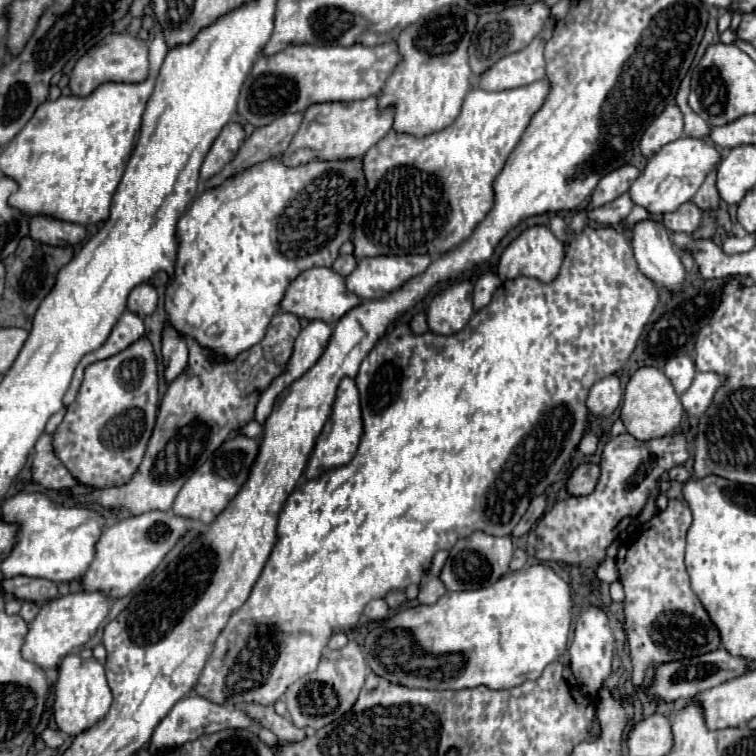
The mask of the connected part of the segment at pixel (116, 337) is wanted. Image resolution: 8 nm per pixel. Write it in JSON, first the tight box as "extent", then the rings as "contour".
{"extent":[63,310,145,408],"contour":[[[125,310],[123,316],[119,318],[119,322],[115,324],[111,336],[107,338],[107,342],[105,342],[101,348],[97,348],[95,352],[89,352],[87,356],[83,356],[83,360],[79,362],[79,366],[77,366],[73,374],[71,388],[67,390],[67,394],[65,394],[65,398],[63,398],[65,408],[75,400],[77,388],[81,386],[81,380],[83,380],[83,370],[85,370],[89,364],[119,354],[121,350],[125,350],[127,346],[131,346],[135,340],[139,340],[143,334],[145,334],[143,320],[141,320],[137,314]]]}

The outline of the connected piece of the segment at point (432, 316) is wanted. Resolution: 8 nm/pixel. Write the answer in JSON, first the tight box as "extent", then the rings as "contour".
{"extent":[427,280,473,334],"contour":[[[459,280],[433,296],[427,310],[429,330],[435,334],[455,334],[473,314],[473,284]]]}

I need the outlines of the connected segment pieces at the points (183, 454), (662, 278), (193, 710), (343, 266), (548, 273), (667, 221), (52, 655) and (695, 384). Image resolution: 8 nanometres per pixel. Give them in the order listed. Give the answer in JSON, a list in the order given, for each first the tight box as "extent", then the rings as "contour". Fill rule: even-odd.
[{"extent":[33,312,301,514],"contour":[[[279,312],[271,320],[265,338],[257,346],[227,362],[213,360],[207,348],[189,338],[187,368],[169,384],[169,390],[159,406],[157,424],[149,440],[145,458],[129,484],[105,490],[95,490],[79,484],[55,456],[53,434],[43,434],[35,444],[33,480],[53,490],[71,488],[79,502],[97,502],[113,510],[125,508],[133,514],[143,514],[149,510],[171,510],[173,500],[185,480],[227,440],[233,428],[241,428],[253,420],[259,394],[271,384],[273,378],[277,378],[285,370],[299,330],[301,324],[297,316],[289,312]],[[277,334],[285,336],[285,340],[275,340]]]},{"extent":[631,220,685,292],"contour":[[[641,220],[631,228],[631,248],[639,270],[655,284],[681,292],[685,282],[685,268],[669,238],[669,230],[657,220]]]},{"extent":[149,696,253,754],"contour":[[[187,696],[187,698],[179,700],[171,708],[171,712],[159,722],[159,726],[155,728],[155,732],[151,736],[151,748],[149,750],[153,754],[163,752],[163,750],[181,746],[181,744],[185,744],[189,740],[195,740],[201,734],[213,734],[213,732],[219,732],[219,730],[225,730],[225,728],[249,728],[251,724],[253,724],[253,718],[249,718],[243,710],[227,708],[227,706],[209,702],[203,696]]]},{"extent":[331,254,357,276],"contour":[[[351,254],[351,256],[339,256],[331,268],[341,276],[349,276],[355,270],[355,266],[357,266],[357,258]]]},{"extent":[497,226,563,282],"contour":[[[529,226],[501,252],[497,270],[501,280],[531,276],[541,282],[551,282],[559,274],[561,262],[563,262],[563,242],[557,240],[547,226]]]},{"extent":[663,202,701,234],"contour":[[[685,202],[683,206],[679,206],[675,212],[663,214],[663,224],[671,230],[671,232],[685,232],[691,234],[697,230],[701,222],[701,212],[695,204]]]},{"extent":[21,590,111,670],"contour":[[[87,590],[71,592],[63,598],[55,598],[43,604],[37,618],[29,624],[29,632],[21,648],[23,658],[35,664],[41,664],[43,670],[55,668],[61,662],[61,658],[65,658],[75,648],[81,648],[95,636],[99,624],[109,614],[109,604],[111,600],[103,592],[87,592]]]},{"extent":[679,372,723,418],"contour":[[[697,372],[689,390],[685,390],[685,394],[679,396],[685,412],[691,416],[691,418],[697,418],[701,416],[711,400],[713,400],[713,394],[717,392],[717,388],[723,384],[723,378],[715,372]]]}]

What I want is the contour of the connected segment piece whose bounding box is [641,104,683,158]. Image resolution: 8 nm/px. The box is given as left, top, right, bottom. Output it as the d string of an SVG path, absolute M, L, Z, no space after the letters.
M669 104L645 130L641 138L641 154L651 158L665 144L675 142L683 136L683 116L675 104Z

